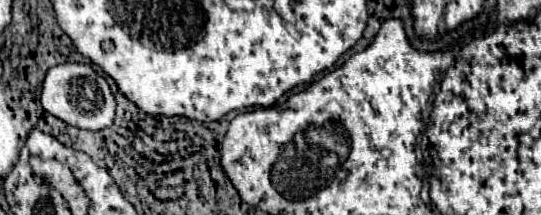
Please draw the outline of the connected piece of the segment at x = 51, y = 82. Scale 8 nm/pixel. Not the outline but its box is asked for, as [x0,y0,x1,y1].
[42,63,116,131]

